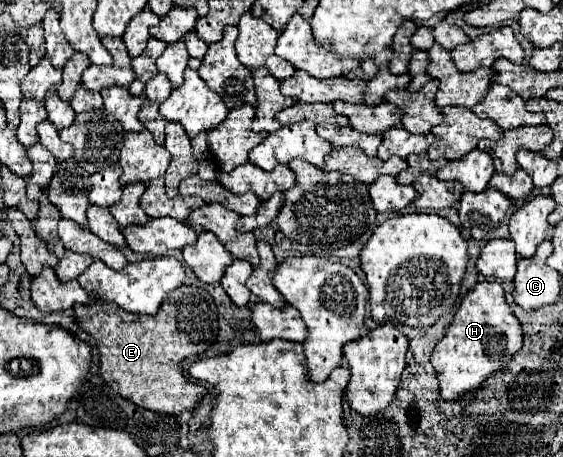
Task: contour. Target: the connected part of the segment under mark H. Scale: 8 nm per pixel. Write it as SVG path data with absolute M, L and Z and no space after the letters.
M481 281L475 289L471 289L453 321L447 329L445 337L437 343L431 355L431 365L435 367L439 385L441 385L441 397L445 401L455 401L465 395L477 393L487 377L495 375L497 371L503 371L509 361L513 359L513 353L517 353L523 345L523 331L521 323L517 323L517 317L513 315L503 287L497 281Z

